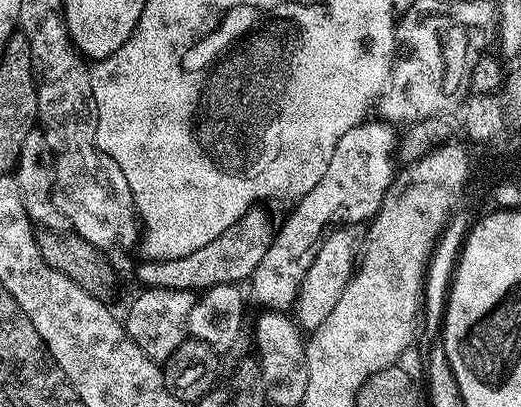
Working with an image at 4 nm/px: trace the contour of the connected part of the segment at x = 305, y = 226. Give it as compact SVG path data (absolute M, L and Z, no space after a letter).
M366 121L360 123L358 127L352 127L335 145L335 153L331 153L331 161L327 164L327 173L323 173L319 185L311 189L302 199L296 200L293 212L285 219L285 224L274 234L273 244L263 253L263 261L254 269L251 276L253 283L253 295L259 302L265 303L269 309L285 309L296 300L297 289L301 286L303 277L307 269L311 269L311 261L319 253L322 243L330 238L332 227L341 227L344 223L357 223L368 221L376 215L381 207L383 197L387 189L393 183L395 166L393 167L393 151L398 150L399 135L396 135L394 124L389 121Z

